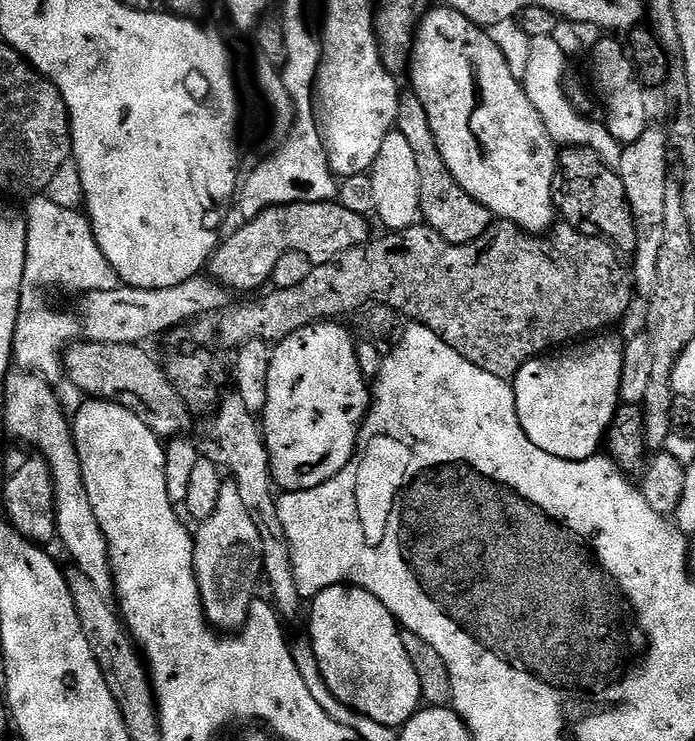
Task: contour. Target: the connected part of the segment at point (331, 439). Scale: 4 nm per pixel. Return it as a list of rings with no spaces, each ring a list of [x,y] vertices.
[[[340,322],[311,324],[290,334],[272,348],[262,431],[264,445],[268,448],[268,467],[277,489],[301,492],[322,486],[339,474],[347,464],[351,464],[352,457],[356,455],[360,427],[363,426],[370,407],[370,384],[369,381],[368,384],[364,381],[364,372],[356,357],[357,341],[353,333],[349,332]]]

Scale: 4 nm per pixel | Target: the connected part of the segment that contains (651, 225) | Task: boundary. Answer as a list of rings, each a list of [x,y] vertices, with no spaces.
[[[649,126],[632,144],[623,145],[620,154],[619,174],[622,186],[626,186],[626,198],[634,214],[634,226],[638,234],[634,259],[630,272],[634,277],[634,288],[644,298],[651,297],[658,278],[658,250],[662,250],[664,223],[666,222],[666,190],[668,177],[668,154],[670,155],[669,133],[664,128]]]

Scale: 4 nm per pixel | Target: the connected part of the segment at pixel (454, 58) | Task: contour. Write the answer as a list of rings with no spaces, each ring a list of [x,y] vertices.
[[[433,7],[416,30],[411,76],[411,91],[426,110],[442,162],[446,162],[458,186],[462,186],[470,198],[482,202],[493,217],[509,220],[523,232],[547,233],[558,216],[557,209],[552,207],[552,190],[558,180],[558,148],[548,137],[546,126],[538,110],[534,110],[523,83],[510,74],[502,50],[494,46],[487,31],[454,10]]]

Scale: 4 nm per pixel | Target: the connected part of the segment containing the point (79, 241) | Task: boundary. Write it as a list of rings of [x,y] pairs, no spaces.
[[[47,198],[36,208],[35,220],[28,225],[26,238],[26,266],[20,287],[18,322],[12,343],[12,354],[17,367],[34,372],[49,382],[62,376],[62,357],[69,344],[79,341],[82,325],[75,315],[51,308],[44,297],[47,288],[65,288],[68,292],[101,292],[121,287],[116,271],[106,262],[106,254],[98,246],[92,233],[92,222],[83,211],[62,210]]]

